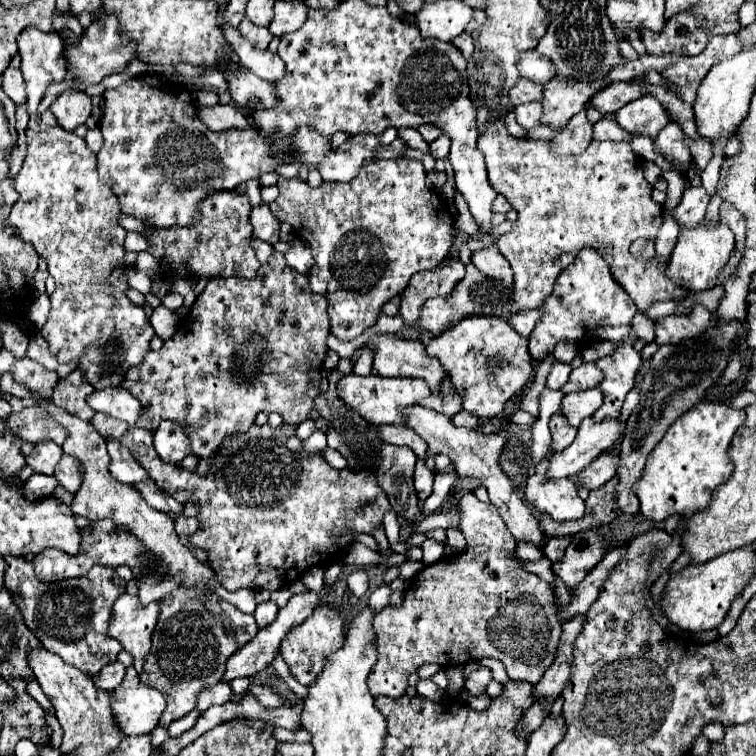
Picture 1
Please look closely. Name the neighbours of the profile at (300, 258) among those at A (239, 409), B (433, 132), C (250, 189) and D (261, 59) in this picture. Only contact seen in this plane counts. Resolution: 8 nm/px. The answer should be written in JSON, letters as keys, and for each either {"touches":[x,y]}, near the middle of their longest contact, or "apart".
{"A":{"touches":[292,268]},"B":"apart","C":"apart","D":"apart"}

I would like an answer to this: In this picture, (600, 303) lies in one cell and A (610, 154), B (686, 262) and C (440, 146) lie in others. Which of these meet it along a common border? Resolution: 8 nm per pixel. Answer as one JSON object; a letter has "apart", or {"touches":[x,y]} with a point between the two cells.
{"A":{"touches":[610,273]},"B":"apart","C":"apart"}

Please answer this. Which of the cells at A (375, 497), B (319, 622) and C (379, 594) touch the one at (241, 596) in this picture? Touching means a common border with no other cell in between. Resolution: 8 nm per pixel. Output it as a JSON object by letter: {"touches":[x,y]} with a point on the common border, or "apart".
{"A":{"touches":[229,589]},"B":"apart","C":"apart"}

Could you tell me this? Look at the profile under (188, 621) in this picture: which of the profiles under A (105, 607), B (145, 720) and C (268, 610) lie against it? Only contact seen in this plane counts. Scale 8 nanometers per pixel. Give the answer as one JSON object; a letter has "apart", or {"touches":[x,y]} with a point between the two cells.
{"A":"apart","B":{"touches":[158,691]},"C":{"touches":[255,621]}}

